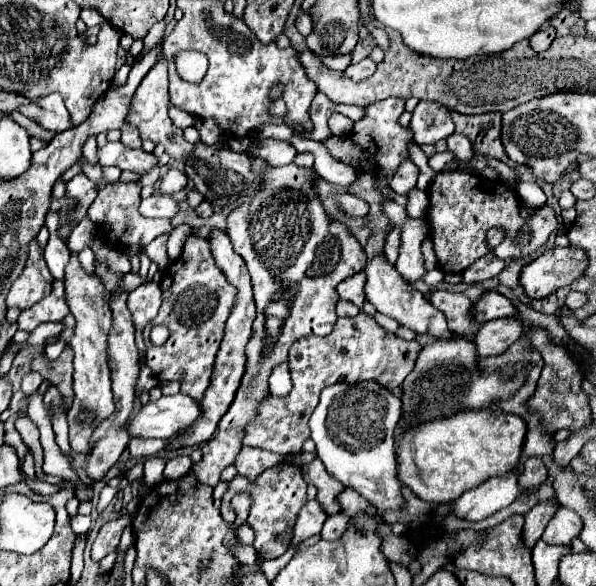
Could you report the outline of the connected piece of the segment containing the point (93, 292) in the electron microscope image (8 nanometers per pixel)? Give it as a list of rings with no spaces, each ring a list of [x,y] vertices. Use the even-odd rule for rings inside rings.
[[[71,254],[71,262],[65,268],[65,294],[67,294],[67,306],[77,320],[75,334],[67,342],[75,352],[75,362],[73,362],[75,364],[75,372],[73,372],[75,398],[73,398],[73,406],[67,410],[69,442],[71,442],[73,452],[87,454],[87,448],[91,442],[91,432],[99,426],[99,422],[109,418],[115,410],[113,394],[111,394],[110,369],[106,363],[104,349],[104,343],[106,343],[112,324],[112,312],[109,302],[105,300],[101,280],[83,272],[83,268],[77,262],[77,254]],[[83,408],[87,408],[87,412],[95,412],[95,424],[89,424],[87,428],[83,428],[79,424],[79,420],[75,420],[75,416],[79,416],[79,412],[83,412]]]

